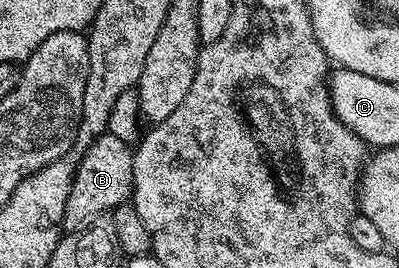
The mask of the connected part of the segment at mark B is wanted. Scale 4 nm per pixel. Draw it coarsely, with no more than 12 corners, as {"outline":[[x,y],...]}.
{"outline":[[109,130],[78,163],[62,227],[77,232],[134,190],[131,145]]}

